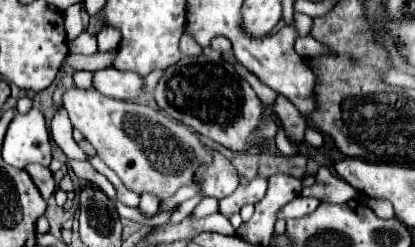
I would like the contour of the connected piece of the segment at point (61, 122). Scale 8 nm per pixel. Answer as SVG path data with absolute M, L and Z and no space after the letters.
M59 108L57 114L55 114L53 120L51 120L51 136L53 136L53 140L59 144L59 148L67 154L69 160L89 160L89 158L81 152L81 148L77 146L77 142L73 140L71 130L73 130L73 126L71 126L71 122L69 122L67 112L65 112L63 108Z

